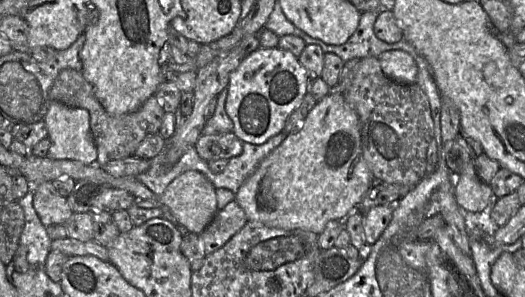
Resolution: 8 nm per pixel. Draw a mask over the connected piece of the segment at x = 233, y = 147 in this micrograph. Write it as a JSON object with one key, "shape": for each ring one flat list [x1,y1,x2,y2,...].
{"shape":[[232,132,216,135,201,134,194,149,206,162,229,160,242,153,243,142]]}

